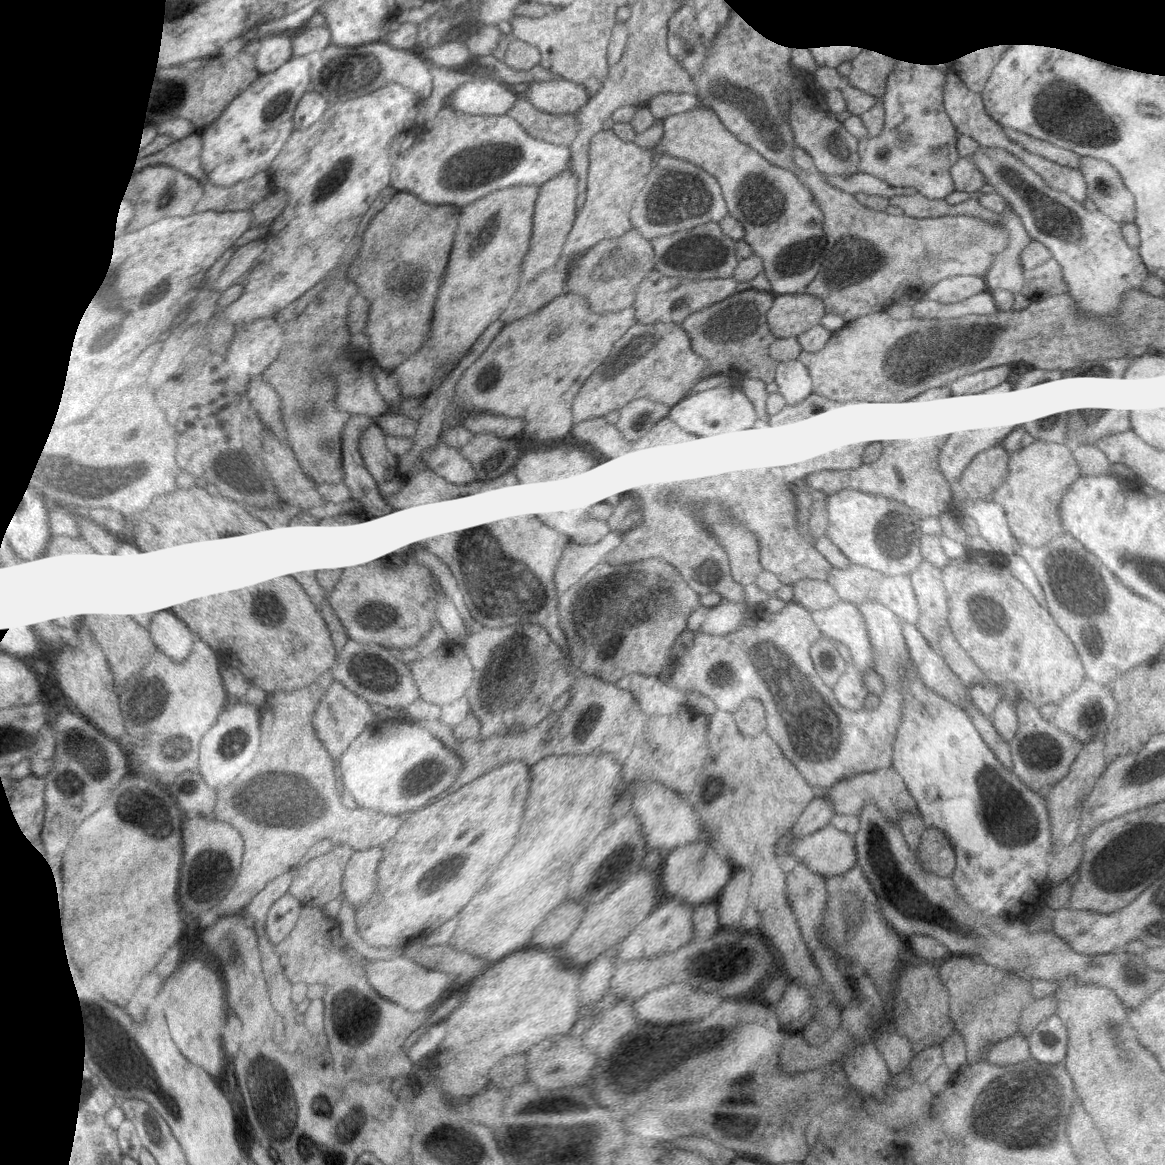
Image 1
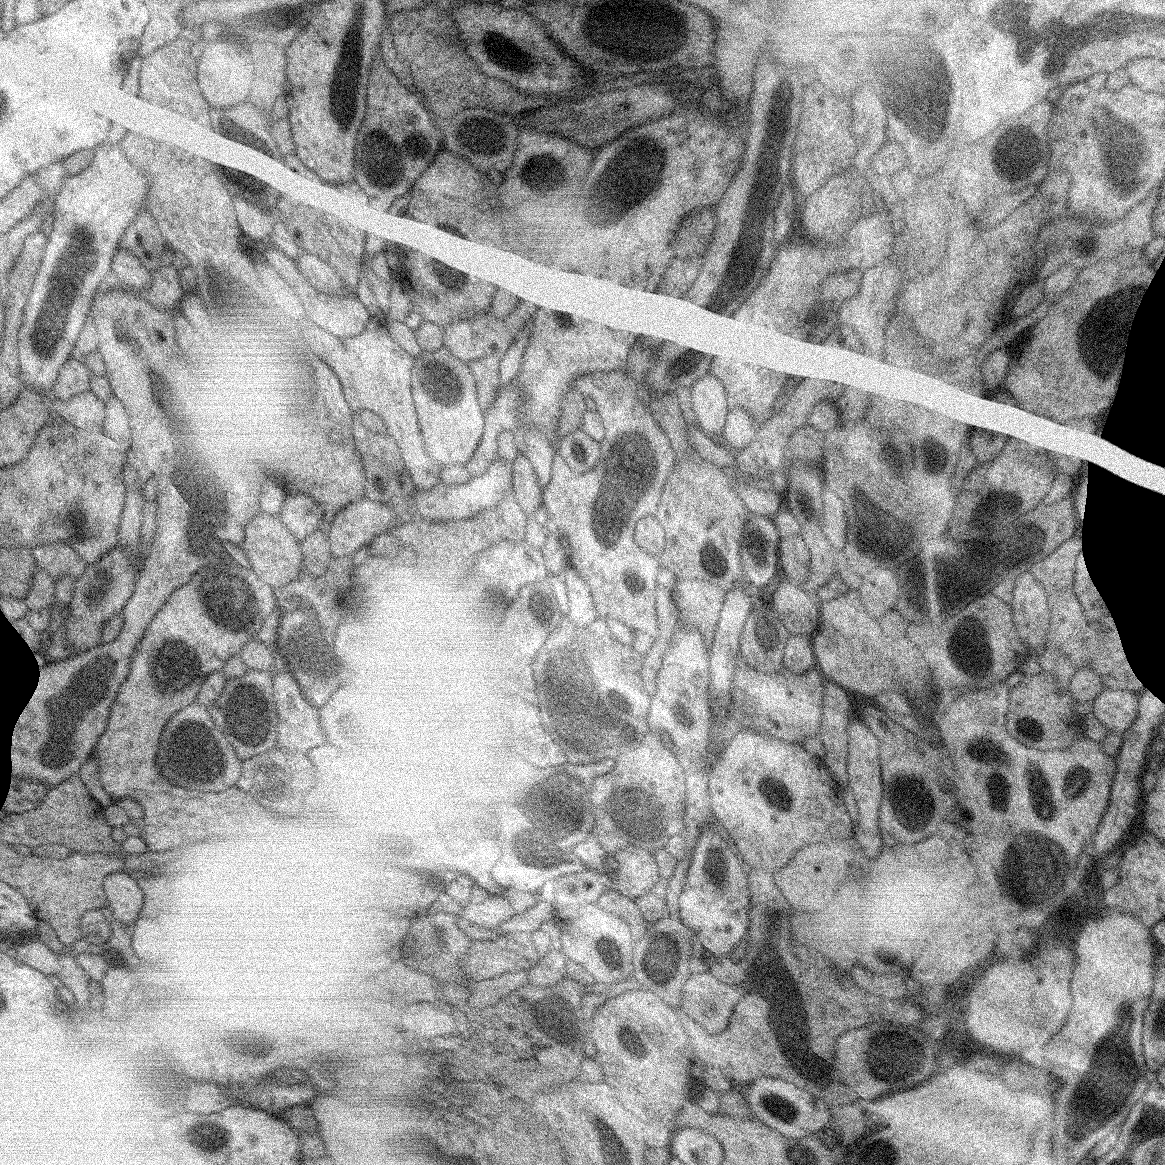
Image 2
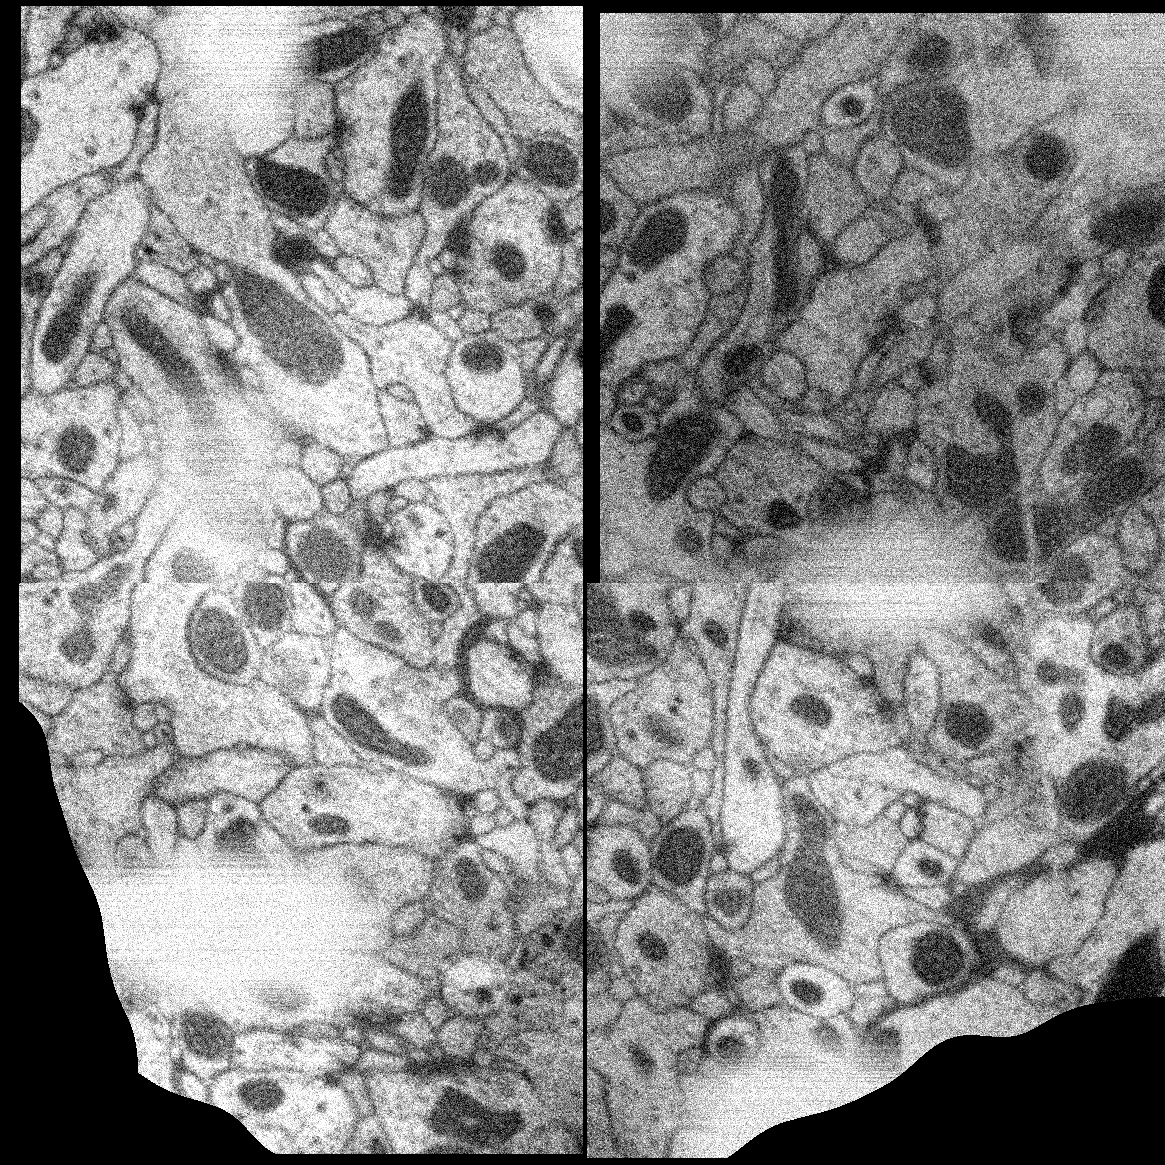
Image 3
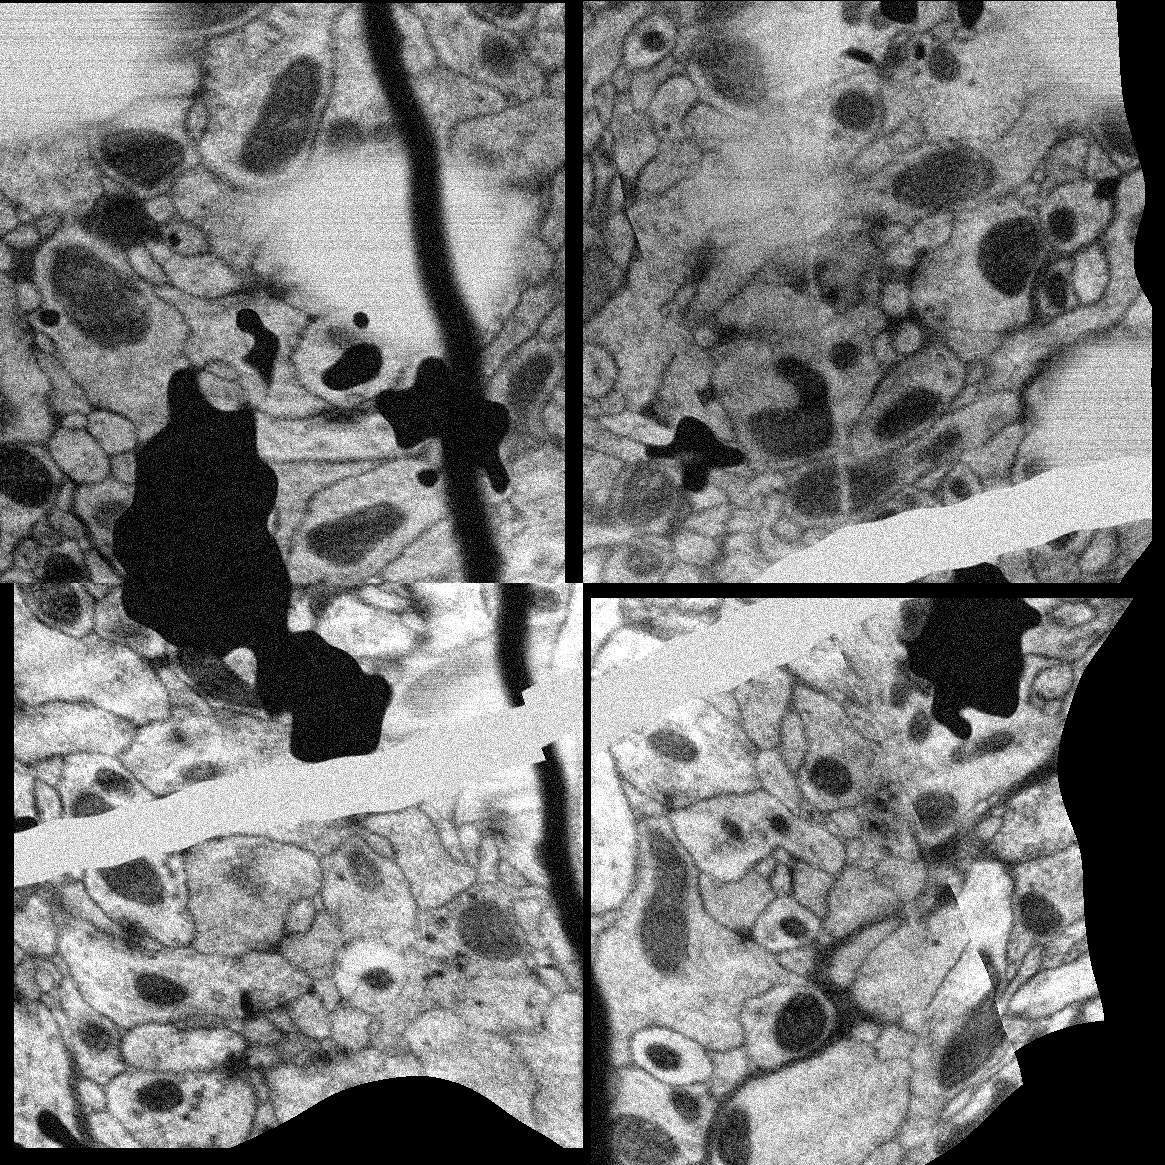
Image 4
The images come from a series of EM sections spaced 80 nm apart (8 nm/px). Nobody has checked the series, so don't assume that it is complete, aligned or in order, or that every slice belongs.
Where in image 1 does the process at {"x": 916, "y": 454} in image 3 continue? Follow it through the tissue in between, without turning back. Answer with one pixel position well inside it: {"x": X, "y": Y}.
{"x": 671, "y": 1004}

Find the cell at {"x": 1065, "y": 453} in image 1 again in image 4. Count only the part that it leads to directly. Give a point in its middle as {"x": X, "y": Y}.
{"x": 242, "y": 220}

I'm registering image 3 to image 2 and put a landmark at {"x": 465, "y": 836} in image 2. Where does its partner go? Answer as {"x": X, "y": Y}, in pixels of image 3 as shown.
{"x": 486, "y": 745}

